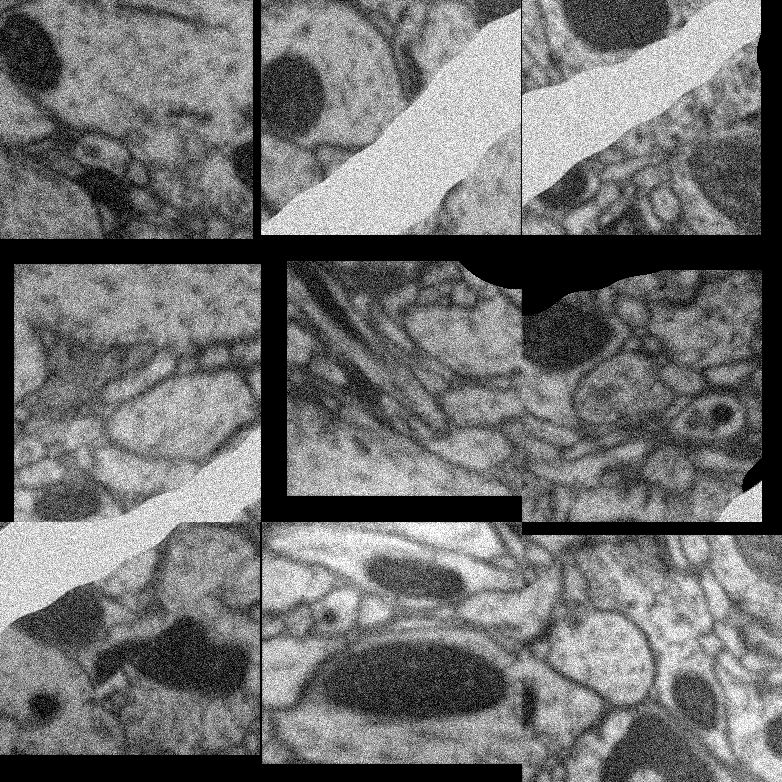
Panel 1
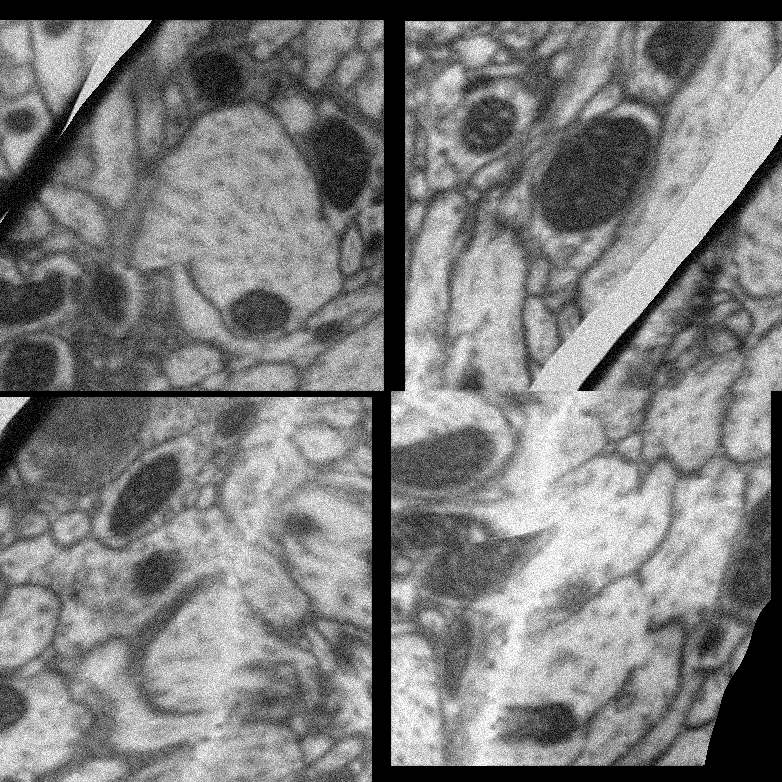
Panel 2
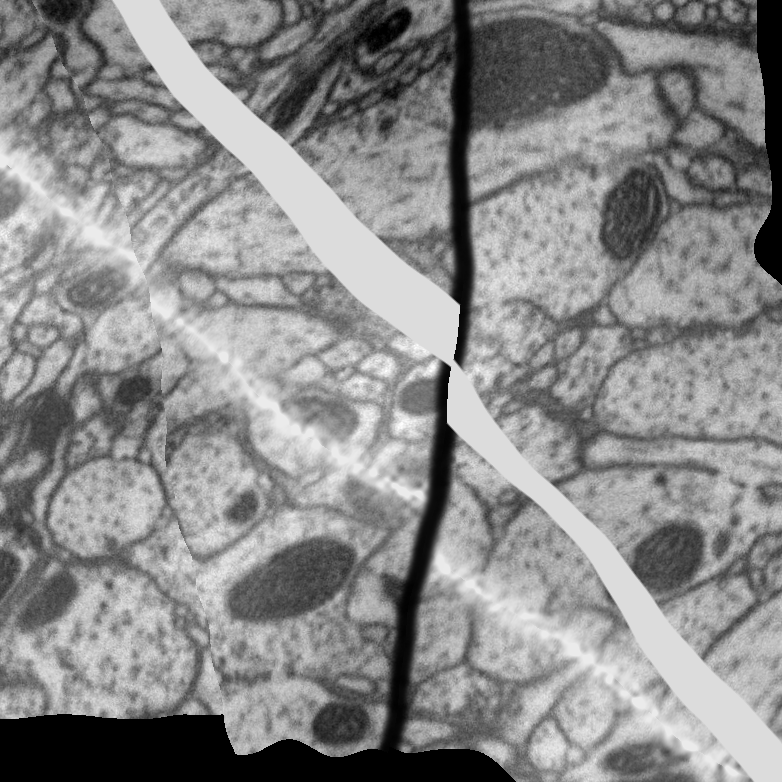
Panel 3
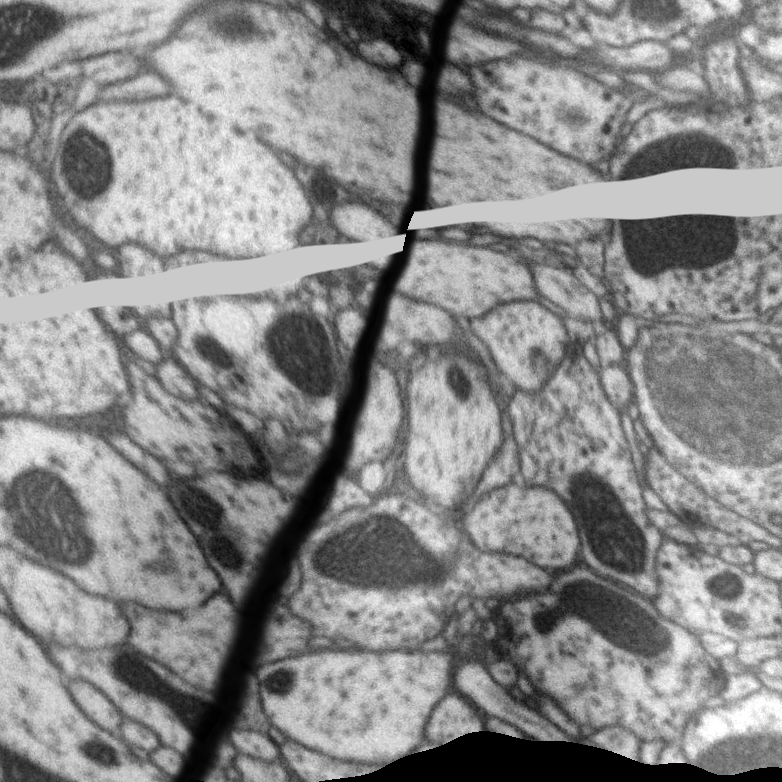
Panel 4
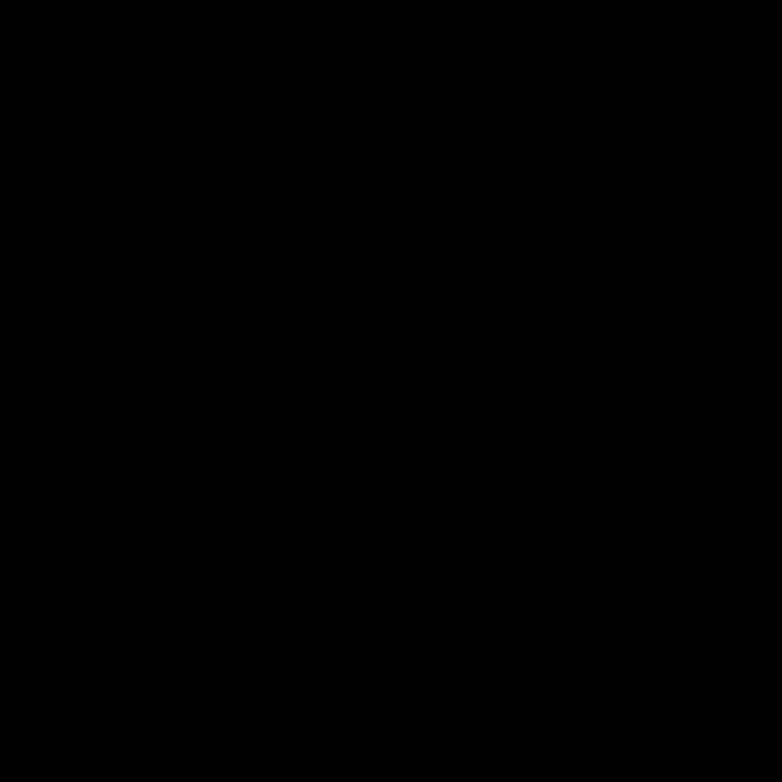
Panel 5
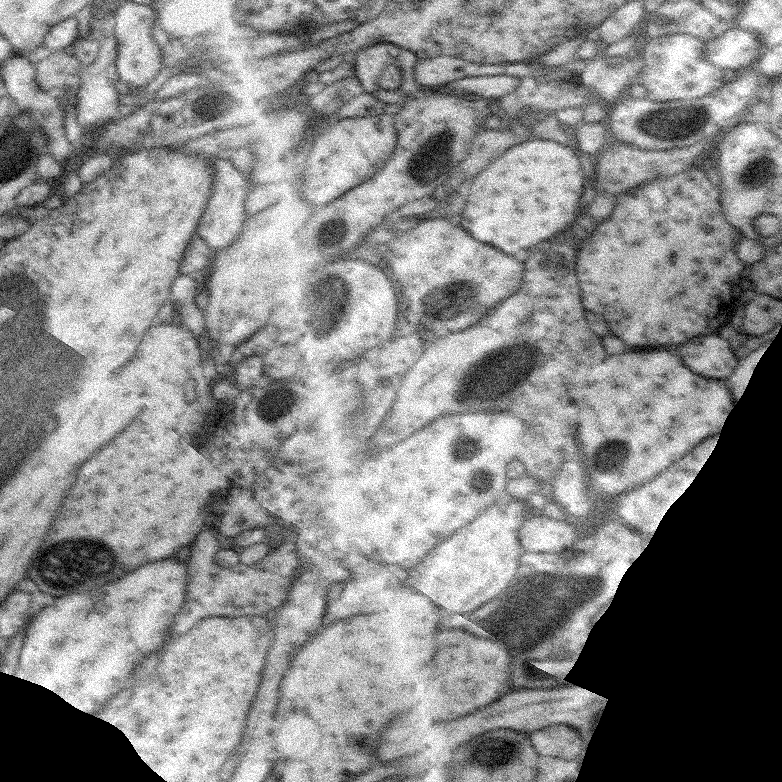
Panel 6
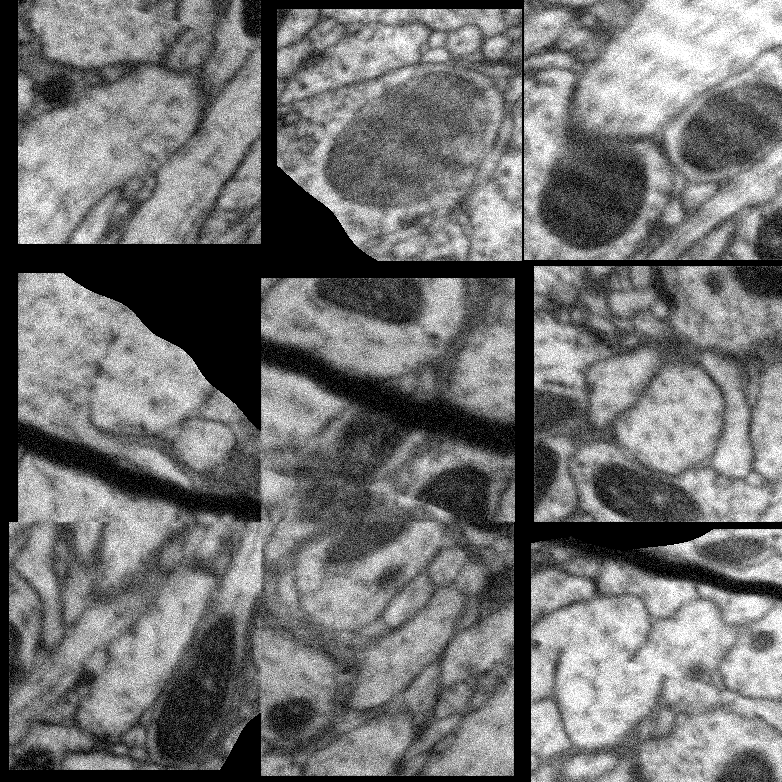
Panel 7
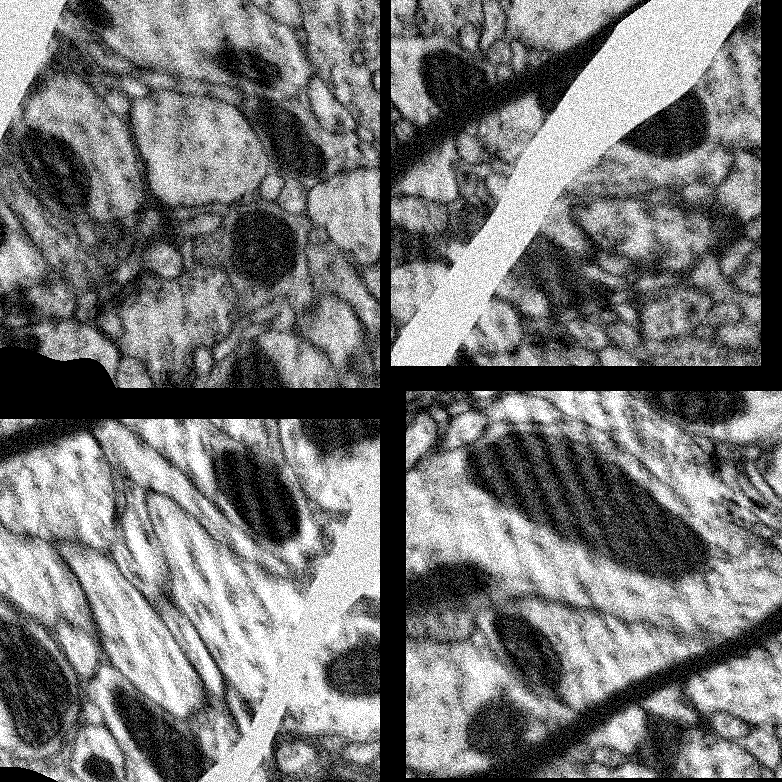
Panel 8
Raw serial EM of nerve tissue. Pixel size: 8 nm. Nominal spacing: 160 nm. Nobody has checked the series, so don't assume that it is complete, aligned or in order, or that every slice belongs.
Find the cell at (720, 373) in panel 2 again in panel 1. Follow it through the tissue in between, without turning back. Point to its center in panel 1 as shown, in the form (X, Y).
(129, 385)

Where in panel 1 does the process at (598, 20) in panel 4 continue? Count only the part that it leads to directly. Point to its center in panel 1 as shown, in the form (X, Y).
(618, 390)

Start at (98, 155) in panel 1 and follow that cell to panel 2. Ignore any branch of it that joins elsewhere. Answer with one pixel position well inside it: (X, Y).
(351, 254)

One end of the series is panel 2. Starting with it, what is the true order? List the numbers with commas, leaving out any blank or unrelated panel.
2, 7, 4, 1, 3, 6, 8

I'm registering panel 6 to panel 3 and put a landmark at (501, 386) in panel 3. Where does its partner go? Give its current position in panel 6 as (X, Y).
(283, 531)

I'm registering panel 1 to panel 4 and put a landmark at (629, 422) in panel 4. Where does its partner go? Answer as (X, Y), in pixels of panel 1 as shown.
(702, 574)

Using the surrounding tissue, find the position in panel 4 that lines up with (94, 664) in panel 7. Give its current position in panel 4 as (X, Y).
(486, 10)

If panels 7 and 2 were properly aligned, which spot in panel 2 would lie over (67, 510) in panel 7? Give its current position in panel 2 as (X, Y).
(251, 195)

